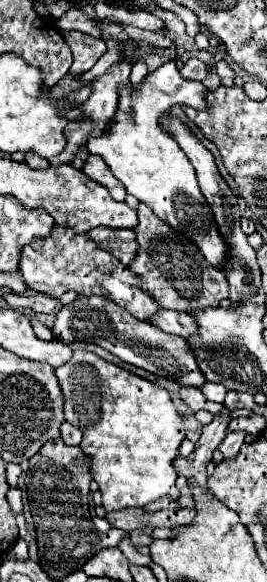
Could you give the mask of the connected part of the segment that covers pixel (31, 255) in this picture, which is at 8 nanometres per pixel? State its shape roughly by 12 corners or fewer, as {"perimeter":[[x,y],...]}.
{"perimeter":[[55,225],[25,245],[33,291],[109,297],[139,319],[159,311],[139,277],[87,233]]}

